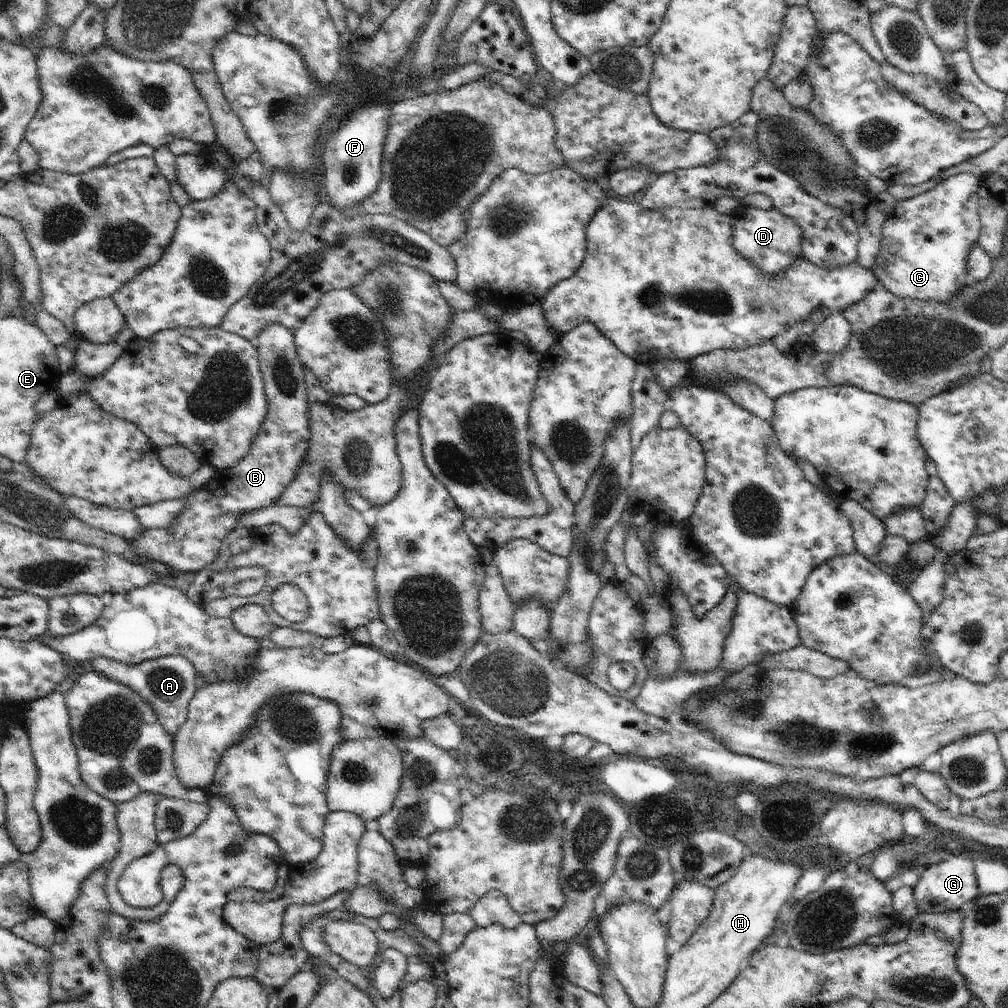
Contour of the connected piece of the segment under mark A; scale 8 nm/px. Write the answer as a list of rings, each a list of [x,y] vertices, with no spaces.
[[[166,655],[135,665],[111,658],[98,657],[88,663],[88,668],[135,690],[142,700],[152,707],[165,731],[172,737],[186,722],[189,702],[194,698],[200,683],[197,668],[182,655]]]

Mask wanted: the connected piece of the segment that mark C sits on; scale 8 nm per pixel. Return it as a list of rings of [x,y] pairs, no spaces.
[[[960,173],[934,188],[901,200],[884,221],[883,239],[872,272],[886,290],[902,298],[951,303],[955,296],[972,285],[969,254],[979,242],[982,230],[978,187],[981,177]]]

